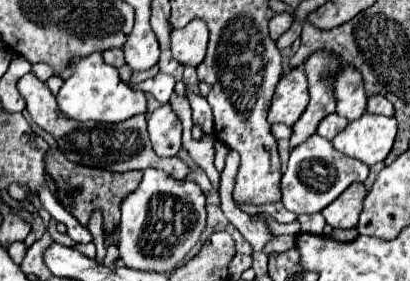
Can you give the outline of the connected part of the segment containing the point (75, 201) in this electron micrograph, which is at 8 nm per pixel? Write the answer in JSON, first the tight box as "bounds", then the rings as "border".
{"bounds":[46,149,142,233],"border":[[[50,149],[46,153],[46,171],[52,177],[56,191],[58,191],[58,201],[60,205],[70,211],[80,225],[88,227],[90,215],[94,211],[102,211],[102,227],[104,233],[112,233],[118,223],[120,223],[120,203],[122,199],[134,191],[134,187],[140,185],[142,181],[142,171],[130,171],[130,173],[112,173],[104,169],[92,169],[84,165],[76,165],[66,161],[66,157],[58,149]]]}

